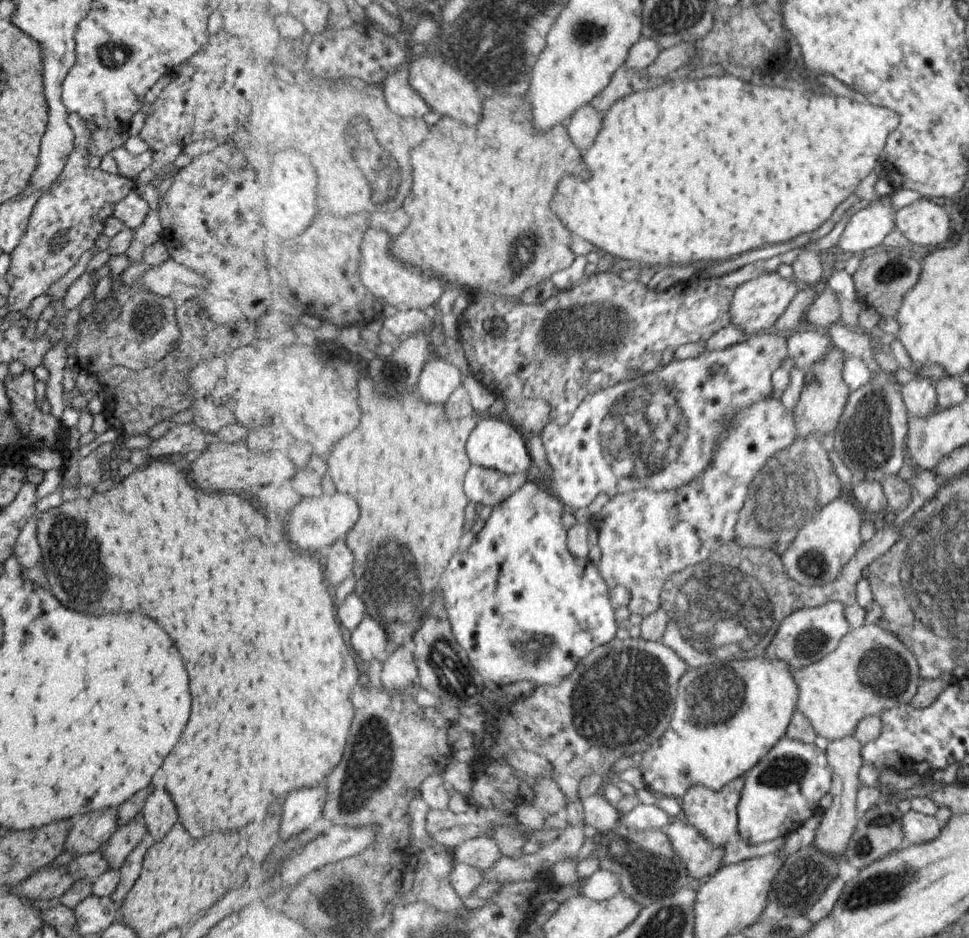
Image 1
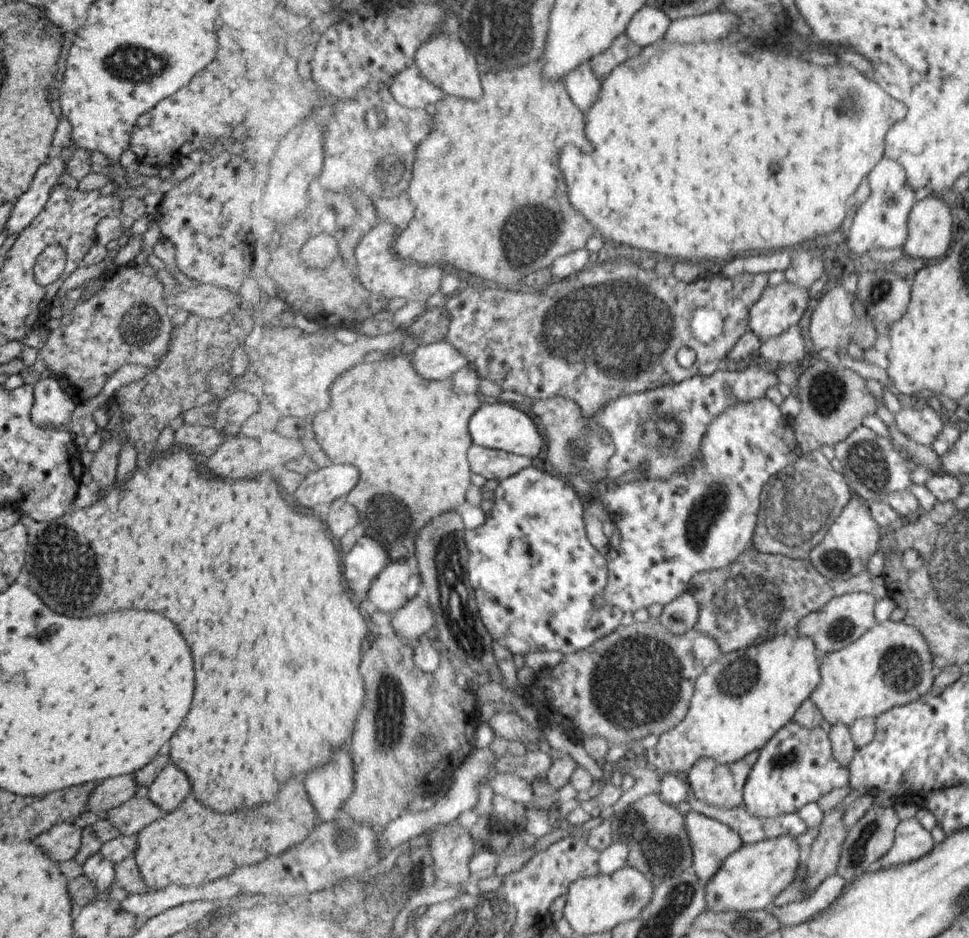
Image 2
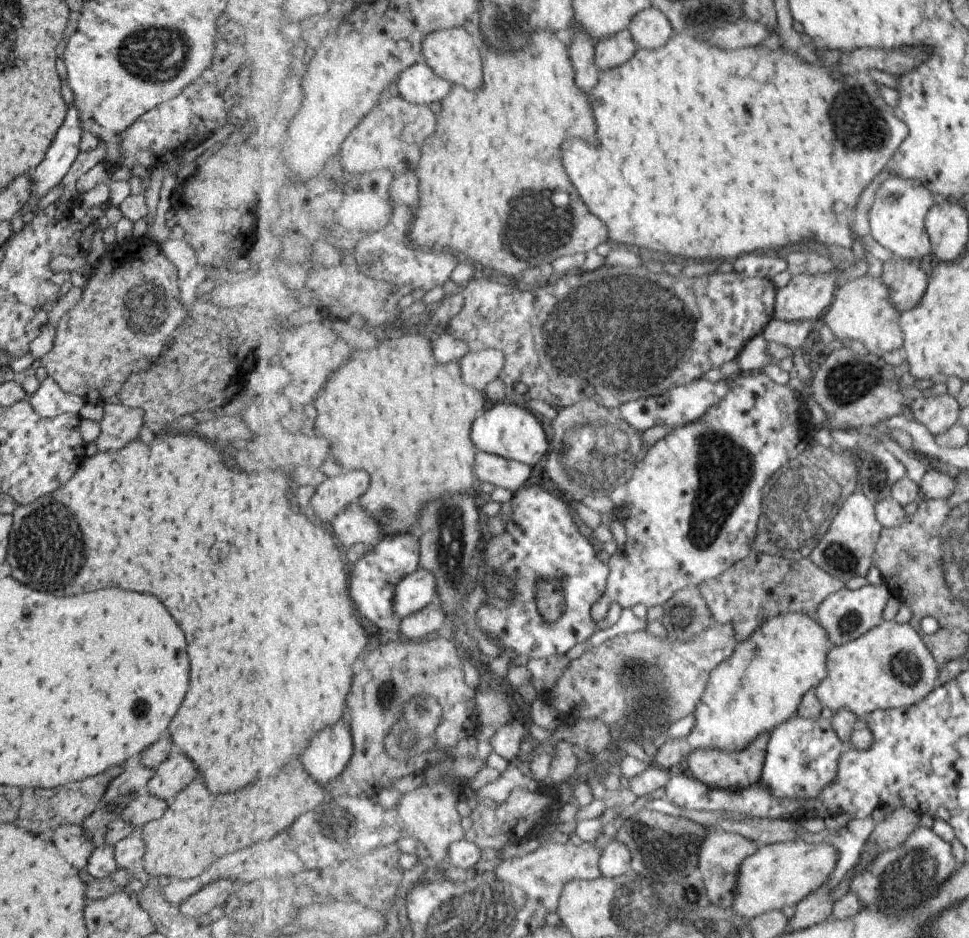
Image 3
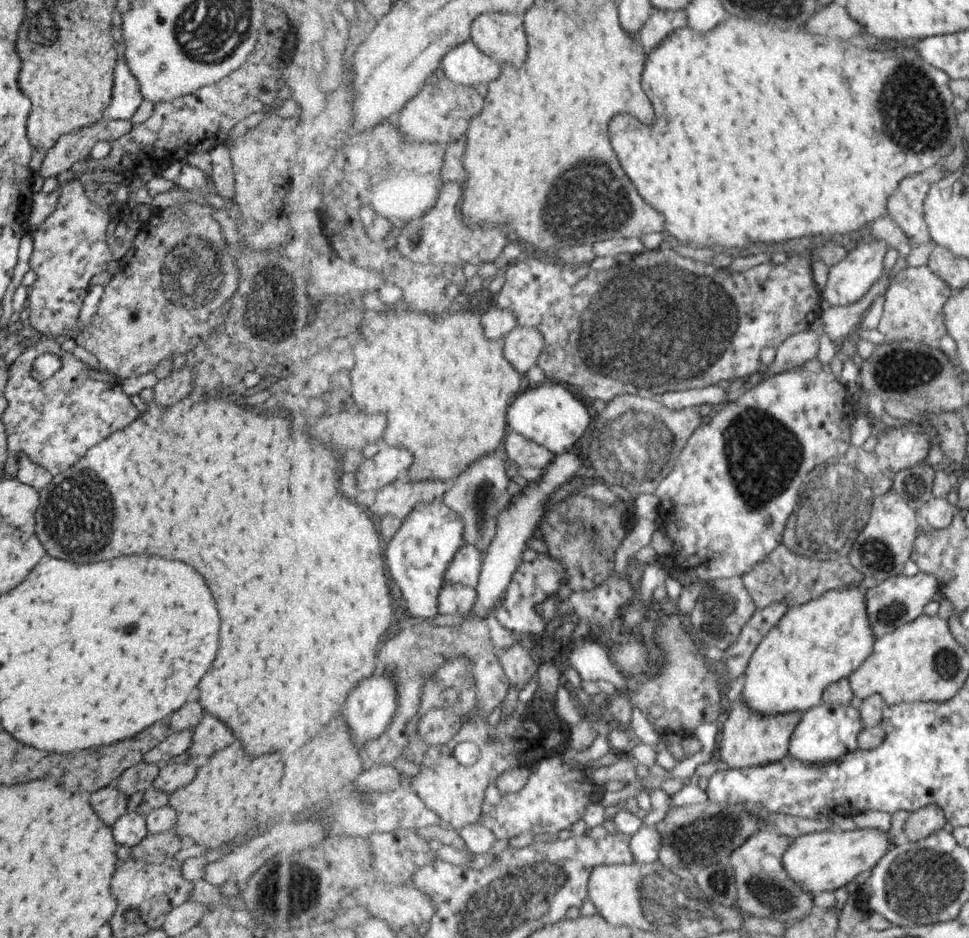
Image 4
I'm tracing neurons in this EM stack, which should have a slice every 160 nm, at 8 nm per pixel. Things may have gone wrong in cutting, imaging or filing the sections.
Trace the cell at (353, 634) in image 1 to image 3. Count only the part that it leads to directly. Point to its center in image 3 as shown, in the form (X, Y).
(417, 591)

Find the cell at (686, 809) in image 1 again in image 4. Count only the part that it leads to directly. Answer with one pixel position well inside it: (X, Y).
(750, 740)

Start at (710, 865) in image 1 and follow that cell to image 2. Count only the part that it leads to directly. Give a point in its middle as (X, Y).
(713, 842)

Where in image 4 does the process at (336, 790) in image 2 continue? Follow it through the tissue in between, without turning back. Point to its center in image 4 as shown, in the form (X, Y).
(371, 710)

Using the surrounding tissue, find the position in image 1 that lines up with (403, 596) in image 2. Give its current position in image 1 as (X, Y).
(395, 637)

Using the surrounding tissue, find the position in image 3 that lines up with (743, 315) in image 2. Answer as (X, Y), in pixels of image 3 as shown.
(747, 316)

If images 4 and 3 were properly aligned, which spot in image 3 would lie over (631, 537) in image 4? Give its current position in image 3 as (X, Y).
(600, 546)

